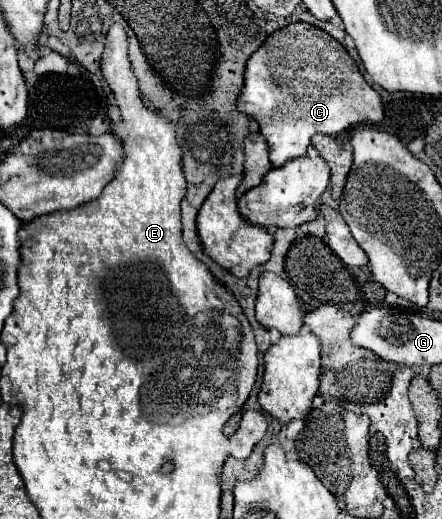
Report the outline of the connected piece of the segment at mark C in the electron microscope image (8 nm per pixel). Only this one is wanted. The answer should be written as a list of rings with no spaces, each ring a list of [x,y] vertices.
[[[295,22],[291,26],[285,26],[283,30],[277,30],[249,58],[245,70],[245,86],[237,98],[237,110],[257,120],[259,132],[269,146],[269,160],[273,168],[279,168],[299,156],[305,156],[313,134],[335,136],[353,124],[377,124],[383,120],[381,96],[365,82],[363,74],[359,72],[351,56],[345,52],[345,48],[339,42],[331,40],[331,36],[323,30],[307,26],[303,22]]]

